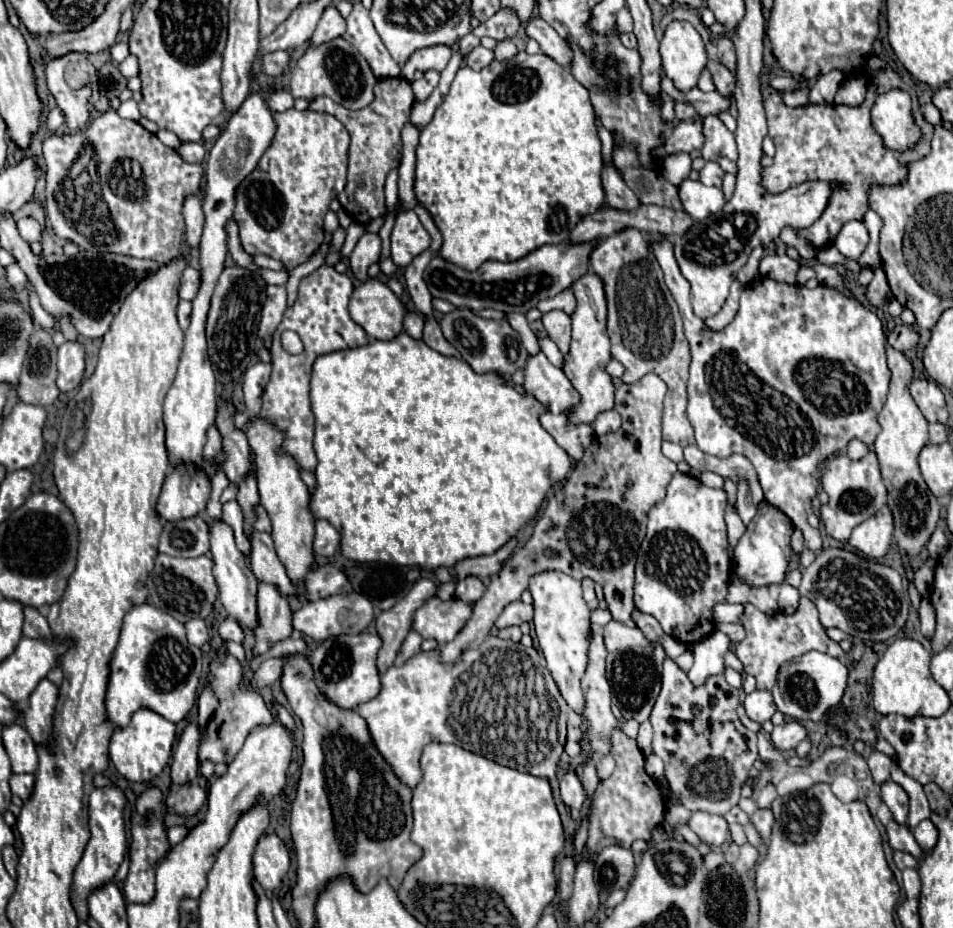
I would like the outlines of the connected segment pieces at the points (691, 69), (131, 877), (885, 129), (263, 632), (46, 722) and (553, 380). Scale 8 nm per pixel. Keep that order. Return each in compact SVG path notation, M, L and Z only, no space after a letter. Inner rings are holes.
M671 21L661 39L661 59L665 75L677 89L689 91L697 85L699 73L707 63L701 35L687 21Z
M147 787L135 801L135 807L131 811L131 847L129 847L129 873L125 879L123 895L127 903L149 903L155 895L155 867L157 863L167 855L171 849L171 843L167 839L167 827L163 823L165 815L165 803L163 793L159 787Z
M893 89L889 93L879 95L875 105L873 105L873 109L871 109L871 119L873 119L873 129L879 133L881 139L883 139L883 145L887 149L903 153L911 145L915 145L915 141L921 137L921 131L913 123L913 117L911 117L911 97L901 89Z
M261 583L257 593L257 617L259 625L255 629L253 657L267 653L277 641L291 635L291 609L287 597L283 597L277 587Z
M49 679L39 681L35 691L29 697L27 709L23 711L25 729L35 743L47 743L51 731L51 717L57 703L57 685Z
M543 351L529 355L525 365L525 383L523 387L537 401L547 405L551 413L567 413L567 409L579 401L579 393L573 389L565 373L551 365Z

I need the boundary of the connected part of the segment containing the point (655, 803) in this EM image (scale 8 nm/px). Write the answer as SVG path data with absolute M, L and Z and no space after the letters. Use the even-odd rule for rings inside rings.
M621 729L613 731L613 757L617 767L609 779L597 785L589 807L589 837L585 845L591 855L607 845L631 847L635 839L651 841L651 829L661 825L665 815L657 783L643 769L643 753L637 747L637 741L629 739Z

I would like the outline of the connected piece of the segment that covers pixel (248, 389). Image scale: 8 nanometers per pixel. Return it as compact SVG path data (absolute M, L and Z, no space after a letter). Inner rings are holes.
M255 363L245 371L245 383L243 383L245 409L235 415L237 427L245 427L253 417L259 415L263 391L267 387L269 377L271 377L271 365L269 363Z

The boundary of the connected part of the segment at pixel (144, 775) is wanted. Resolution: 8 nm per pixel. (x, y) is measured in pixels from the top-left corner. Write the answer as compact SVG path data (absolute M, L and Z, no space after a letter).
M143 707L133 713L133 719L127 727L113 731L111 743L109 743L109 757L115 765L115 769L127 781L139 781L139 783L151 781L169 763L173 741L175 741L175 723L171 723L163 715Z

